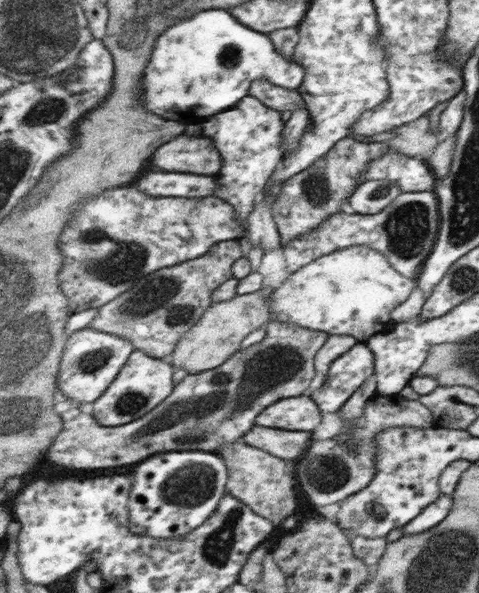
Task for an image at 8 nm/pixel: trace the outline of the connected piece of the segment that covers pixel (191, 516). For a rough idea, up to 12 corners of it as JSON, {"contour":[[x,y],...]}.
{"contour":[[214,452],[155,454],[131,469],[130,529],[169,539],[218,509]]}

